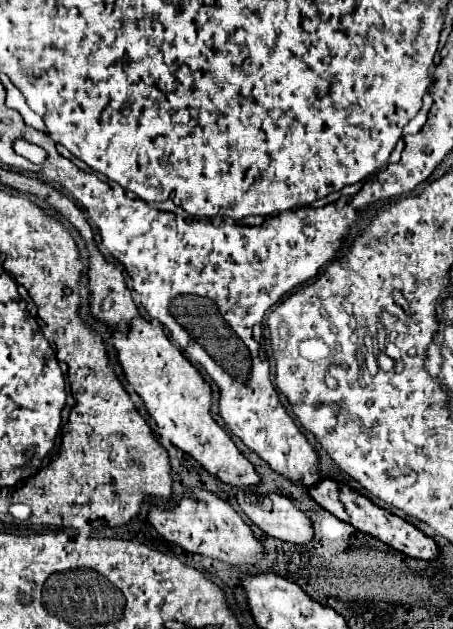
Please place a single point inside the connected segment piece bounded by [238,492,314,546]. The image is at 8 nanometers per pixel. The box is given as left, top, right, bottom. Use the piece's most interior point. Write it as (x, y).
(285, 522)

